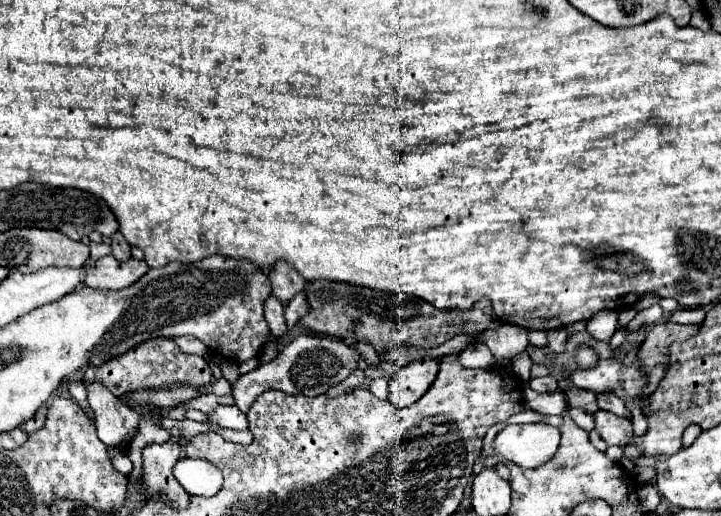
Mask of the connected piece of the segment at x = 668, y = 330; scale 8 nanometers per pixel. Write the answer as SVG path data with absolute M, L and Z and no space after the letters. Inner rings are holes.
M658 323L650 329L650 333L646 335L642 347L640 347L640 361L644 363L644 371L650 373L656 365L666 363L668 355L666 351L670 349L670 345L688 341L690 337L694 337L694 333L698 333L700 325L676 325L676 323Z

